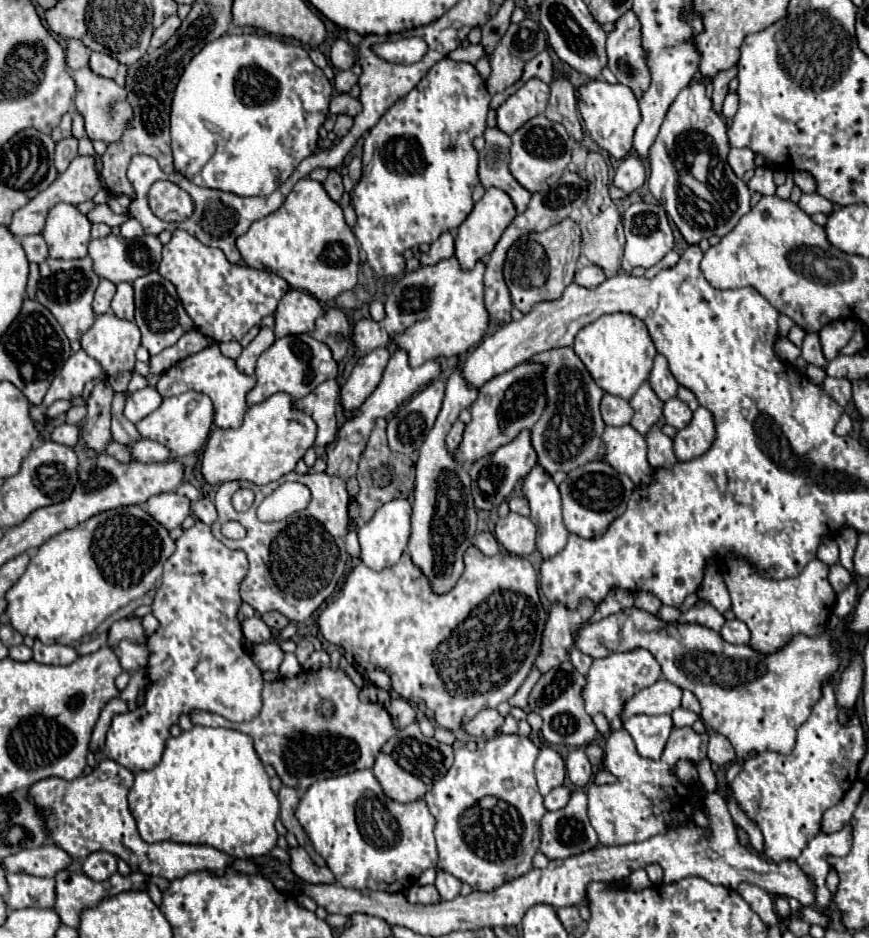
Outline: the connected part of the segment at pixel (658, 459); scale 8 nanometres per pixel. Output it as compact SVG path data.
M654 427L646 435L646 443L648 443L648 461L654 469L672 467L672 463L678 461L676 453L672 451L672 439L666 437L658 427Z

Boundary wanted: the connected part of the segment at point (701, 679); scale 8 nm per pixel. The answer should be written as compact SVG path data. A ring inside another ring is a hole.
M632 607L622 609L620 613L608 615L596 623L586 625L578 637L576 637L576 649L582 653L600 659L608 657L612 653L620 651L632 651L632 649L648 649L656 661L662 665L664 677L682 687L690 689L700 705L702 705L702 721L716 733L728 737L732 747L736 749L738 761L750 759L752 755L764 753L764 751L778 751L778 753L790 753L796 745L796 731L798 727L808 719L812 713L812 707L822 695L822 681L828 679L838 669L838 655L834 655L834 649L830 645L830 637L818 635L818 637L804 637L796 635L788 645L784 645L774 655L760 655L748 645L732 645L720 637L720 633L700 627L698 623L666 623L658 615L648 613L644 609Z

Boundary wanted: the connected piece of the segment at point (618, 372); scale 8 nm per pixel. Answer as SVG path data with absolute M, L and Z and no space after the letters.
M624 313L602 315L594 323L582 327L580 333L576 335L574 351L586 365L592 379L596 379L596 385L604 393L610 393L622 399L632 399L638 387L644 381L648 381L652 363L656 357L656 349L648 335L646 325L640 319Z

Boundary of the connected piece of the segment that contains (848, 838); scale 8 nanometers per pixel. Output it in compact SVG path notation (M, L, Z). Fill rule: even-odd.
M844 823L840 831L834 833L818 833L798 857L798 865L804 869L806 875L812 877L816 885L816 905L826 909L830 903L830 891L826 889L826 875L830 871L828 857L838 855L844 857L852 849L852 825Z

